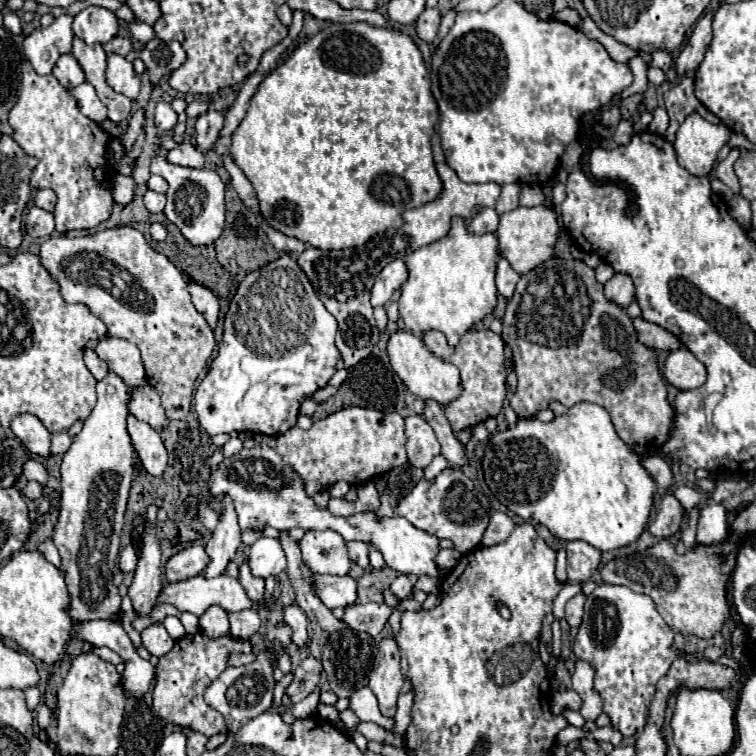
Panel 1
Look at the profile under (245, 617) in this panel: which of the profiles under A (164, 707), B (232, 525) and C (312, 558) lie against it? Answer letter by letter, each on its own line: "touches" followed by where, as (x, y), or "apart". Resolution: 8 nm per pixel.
A: touches (234, 638)
B: apart
C: apart

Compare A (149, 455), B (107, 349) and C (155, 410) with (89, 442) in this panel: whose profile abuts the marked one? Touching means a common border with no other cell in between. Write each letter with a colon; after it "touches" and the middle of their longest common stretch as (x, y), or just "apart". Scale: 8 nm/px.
A: touches (130, 436)
B: touches (120, 377)
C: touches (129, 401)

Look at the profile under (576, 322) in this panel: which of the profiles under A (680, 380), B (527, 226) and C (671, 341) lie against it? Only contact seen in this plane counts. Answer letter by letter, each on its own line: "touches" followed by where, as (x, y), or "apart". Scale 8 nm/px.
A: touches (663, 375)
B: touches (537, 265)
C: touches (639, 340)

